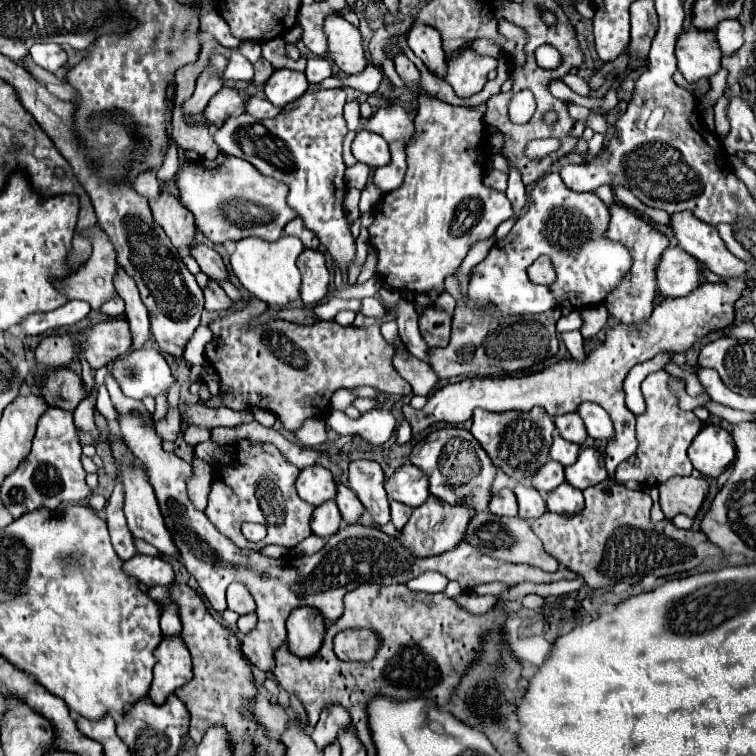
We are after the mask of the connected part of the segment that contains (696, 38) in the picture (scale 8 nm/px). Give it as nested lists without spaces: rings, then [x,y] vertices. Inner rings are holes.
[[[684,31],[676,43],[678,71],[688,83],[710,79],[720,71],[720,47],[712,31]]]

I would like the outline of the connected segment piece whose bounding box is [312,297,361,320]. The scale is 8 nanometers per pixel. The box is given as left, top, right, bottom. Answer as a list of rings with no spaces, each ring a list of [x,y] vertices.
[[[332,297],[332,299],[316,305],[312,311],[318,319],[328,320],[334,318],[341,310],[352,310],[357,313],[360,306],[361,302],[357,299],[341,299]]]

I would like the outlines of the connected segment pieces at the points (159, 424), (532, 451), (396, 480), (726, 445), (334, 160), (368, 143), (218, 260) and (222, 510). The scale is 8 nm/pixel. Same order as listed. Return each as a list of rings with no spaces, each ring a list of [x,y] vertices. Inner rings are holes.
[[[168,405],[166,417],[160,419],[160,421],[154,421],[152,425],[154,425],[156,435],[162,437],[162,439],[166,439],[166,441],[176,441],[178,433],[182,433],[180,413],[178,413],[178,409],[174,409],[174,407],[170,407],[170,405]]]
[[[532,407],[530,411],[508,411],[508,413],[474,411],[470,433],[478,439],[478,443],[488,453],[492,463],[498,469],[502,469],[508,477],[516,481],[530,481],[532,475],[550,459],[548,453],[554,429],[556,429],[554,419],[544,409]]]
[[[412,463],[398,467],[386,483],[386,493],[394,501],[400,501],[408,507],[418,507],[428,499],[428,479]]]
[[[704,425],[692,441],[688,457],[702,475],[718,477],[736,457],[734,439],[720,425]]]
[[[320,89],[300,97],[300,105],[294,111],[286,115],[280,113],[274,119],[256,121],[246,113],[228,119],[228,123],[214,133],[214,141],[222,153],[246,159],[262,175],[284,181],[290,187],[288,205],[304,221],[304,227],[308,227],[328,249],[338,269],[348,273],[348,267],[356,261],[356,245],[342,205],[346,195],[342,141],[348,133],[344,105],[346,93],[342,89]]]
[[[360,131],[352,143],[354,157],[360,163],[366,163],[368,167],[382,167],[390,163],[390,149],[388,143],[380,137],[374,135],[372,131]]]
[[[194,243],[192,249],[190,249],[190,255],[196,259],[196,263],[200,265],[200,269],[210,279],[214,279],[214,281],[216,279],[228,279],[228,271],[226,271],[226,267],[222,263],[222,257],[214,249],[206,247],[204,243]]]
[[[240,439],[234,445],[236,461],[232,465],[218,465],[214,469],[214,481],[208,495],[208,507],[206,517],[216,525],[216,529],[224,535],[228,535],[238,547],[246,549],[264,549],[266,545],[284,545],[284,547],[296,547],[306,537],[312,535],[310,531],[310,517],[314,511],[314,505],[302,501],[296,493],[294,481],[300,473],[296,465],[286,461],[286,457],[270,443],[254,443],[248,439]],[[244,521],[264,523],[268,527],[268,535],[252,543],[248,541],[240,525]]]

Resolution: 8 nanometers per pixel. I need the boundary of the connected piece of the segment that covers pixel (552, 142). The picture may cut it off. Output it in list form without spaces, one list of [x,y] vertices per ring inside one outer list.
[[[534,139],[526,145],[524,155],[528,159],[540,159],[540,157],[546,157],[546,155],[558,151],[558,149],[560,149],[560,139],[538,139],[538,141]]]

